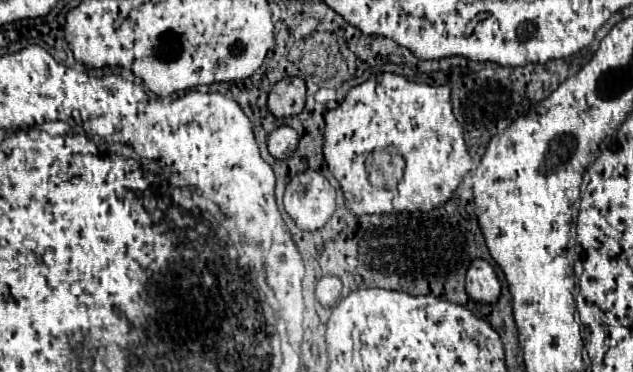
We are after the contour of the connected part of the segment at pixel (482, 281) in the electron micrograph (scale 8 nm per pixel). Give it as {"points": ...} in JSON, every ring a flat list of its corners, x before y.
{"points":[[474,260,466,272,466,292,476,302,492,304,500,296,500,282,486,260]]}

